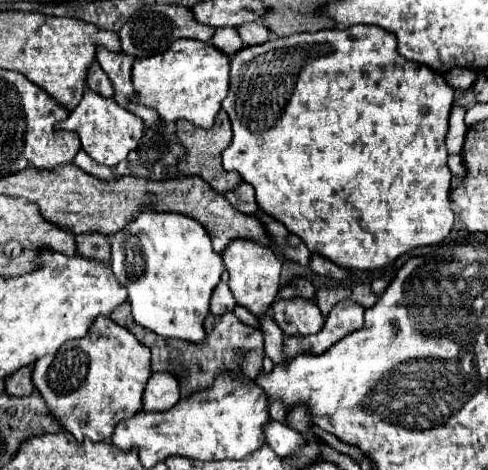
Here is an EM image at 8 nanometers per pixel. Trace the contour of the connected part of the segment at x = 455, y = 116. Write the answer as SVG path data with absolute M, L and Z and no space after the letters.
M461 107L451 109L449 133L447 133L447 151L449 153L461 153L461 149L463 149L463 141L465 141L465 133L467 133L463 115L465 115L465 111Z

